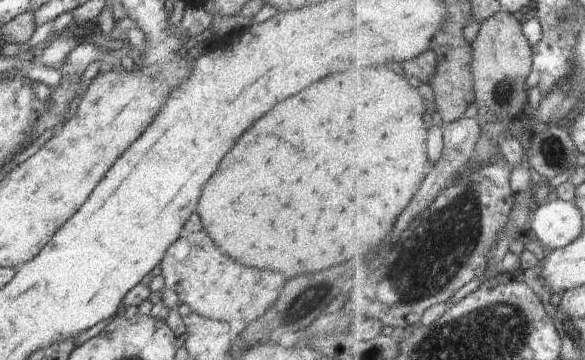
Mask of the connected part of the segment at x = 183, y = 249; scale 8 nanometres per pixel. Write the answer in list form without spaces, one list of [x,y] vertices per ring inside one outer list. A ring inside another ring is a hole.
[[[202,229],[199,232],[181,235],[164,253],[156,272],[164,278],[166,289],[172,289],[182,305],[187,305],[191,311],[205,317],[206,319],[218,320],[230,323],[231,321],[245,321],[250,323],[259,319],[266,311],[275,305],[278,295],[282,293],[287,279],[280,273],[264,271],[264,269],[252,269],[244,267],[238,261],[230,259],[220,251],[220,247],[214,245],[214,241],[206,235]]]

